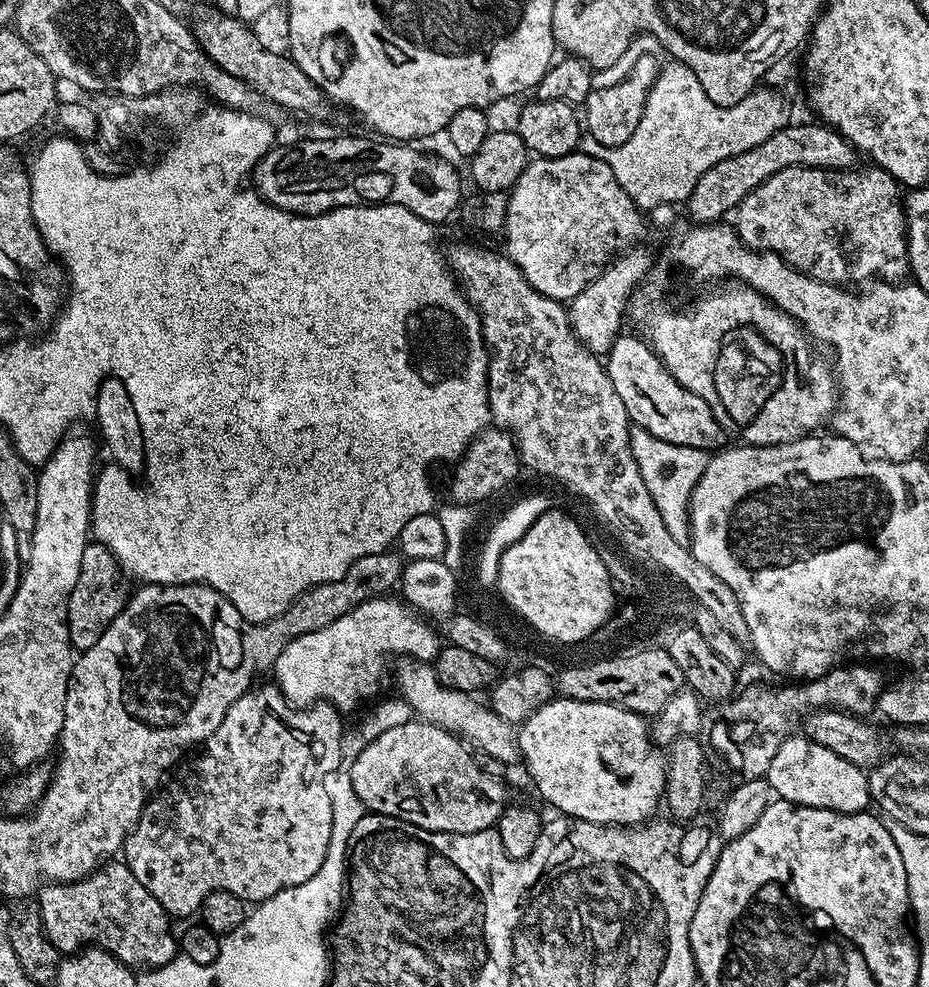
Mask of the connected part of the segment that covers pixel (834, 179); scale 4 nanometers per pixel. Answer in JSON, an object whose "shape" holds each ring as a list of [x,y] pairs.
{"shape":[[[790,165],[778,170],[734,209],[736,233],[747,248],[778,254],[790,267],[824,284],[903,281],[910,269],[908,221],[900,205],[902,188],[888,172],[867,167],[833,171]]]}

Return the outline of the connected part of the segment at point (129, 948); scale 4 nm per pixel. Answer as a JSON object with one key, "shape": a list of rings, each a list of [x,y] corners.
{"shape":[[[105,862],[81,880],[69,884],[46,884],[42,890],[46,894],[46,906],[40,909],[44,932],[61,954],[75,954],[85,946],[95,946],[106,950],[133,970],[158,968],[178,954],[178,940],[174,932],[172,936],[173,921],[168,912],[162,902],[158,902],[158,898],[154,898],[154,894],[150,894],[150,890],[146,890],[138,878],[134,878],[128,865],[123,862]]]}

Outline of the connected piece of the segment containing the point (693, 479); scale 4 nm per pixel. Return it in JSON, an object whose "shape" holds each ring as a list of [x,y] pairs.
{"shape":[[[633,427],[628,434],[628,449],[632,451],[634,462],[638,462],[638,470],[642,470],[642,482],[646,482],[646,490],[662,514],[662,522],[666,522],[666,530],[674,534],[674,538],[681,542],[689,539],[688,534],[688,504],[692,500],[692,491],[702,478],[704,468],[709,457],[705,449],[691,448],[681,444],[662,442],[654,438],[647,428]]]}

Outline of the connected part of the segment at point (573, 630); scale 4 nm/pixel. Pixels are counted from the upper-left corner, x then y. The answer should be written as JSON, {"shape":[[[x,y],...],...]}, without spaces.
{"shape":[[[546,512],[536,524],[530,526],[520,541],[505,550],[502,561],[502,589],[506,591],[508,600],[513,600],[516,608],[521,609],[524,616],[529,616],[532,624],[537,624],[544,632],[552,633],[552,636],[560,636],[560,640],[576,641],[581,634],[593,632],[608,616],[606,610],[612,604],[612,591],[602,562],[589,551],[588,544],[582,542],[583,538],[580,531],[564,519],[564,513]]]}

